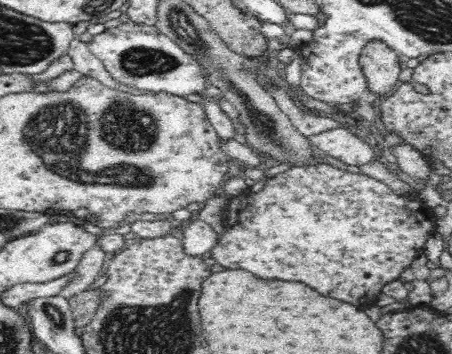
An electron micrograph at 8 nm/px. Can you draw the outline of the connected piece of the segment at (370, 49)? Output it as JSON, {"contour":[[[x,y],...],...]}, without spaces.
{"contour":[[[369,43],[358,58],[366,94],[375,102],[387,98],[399,84],[399,57],[383,43]]]}

